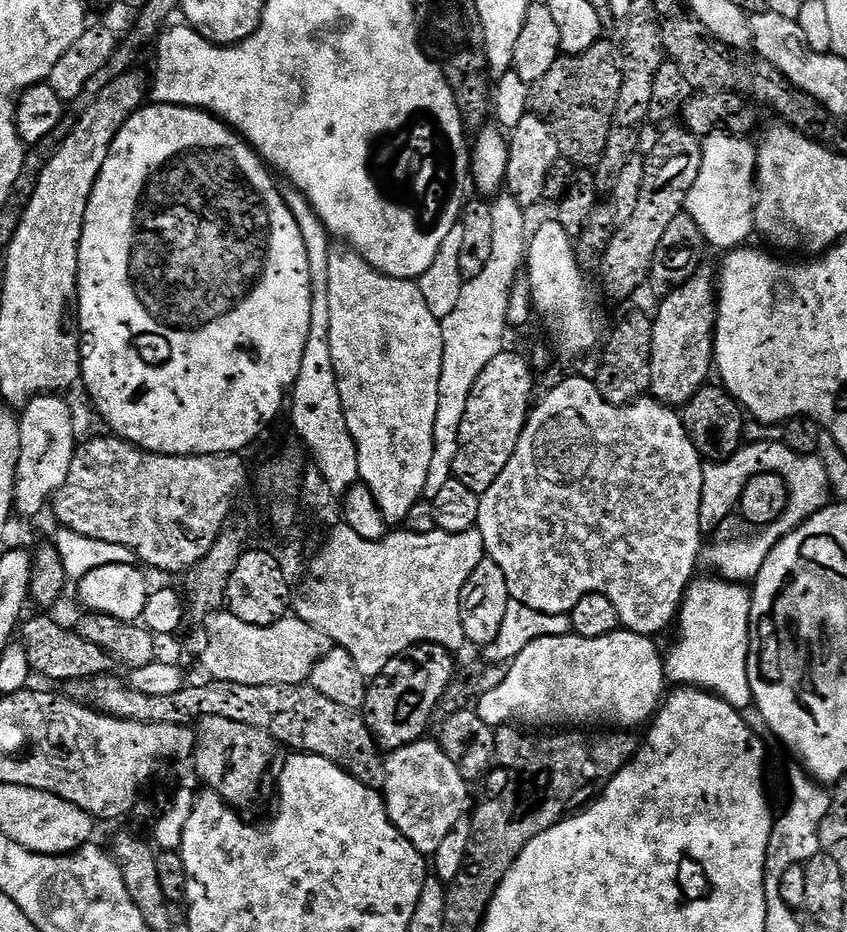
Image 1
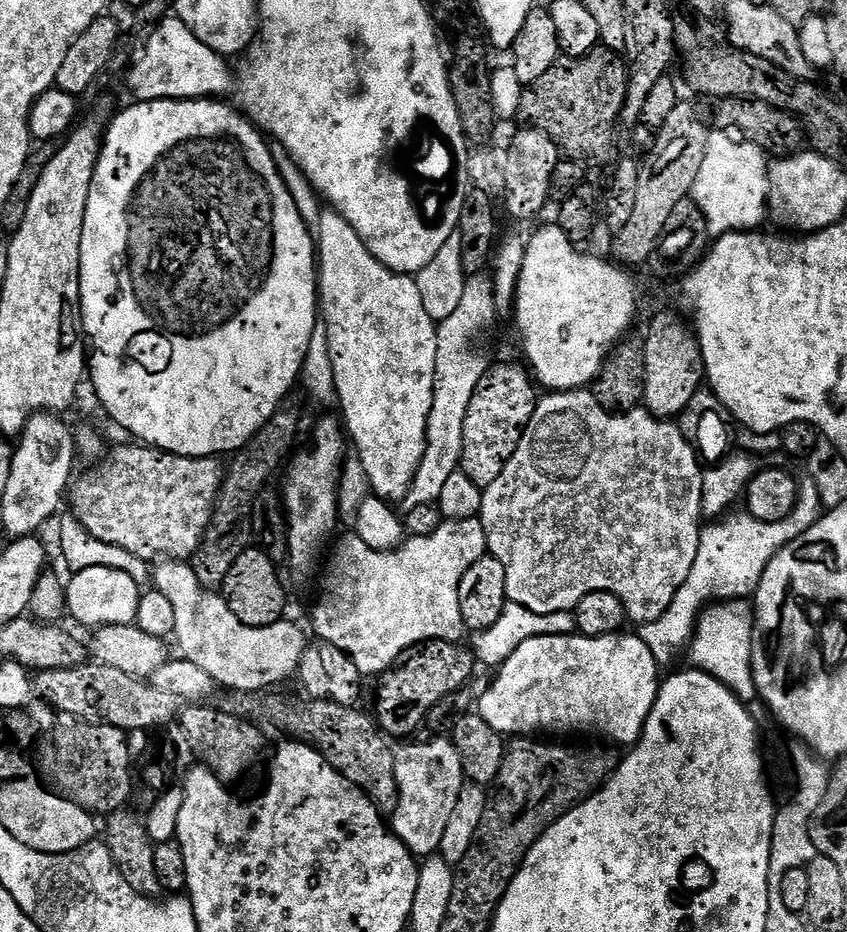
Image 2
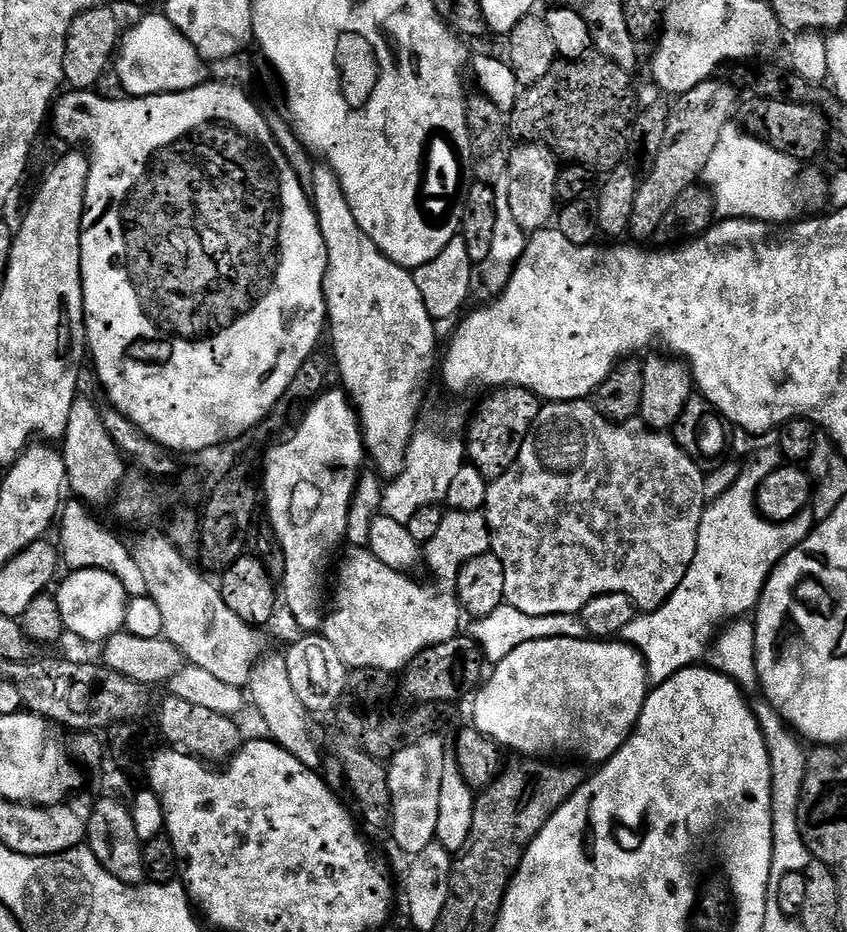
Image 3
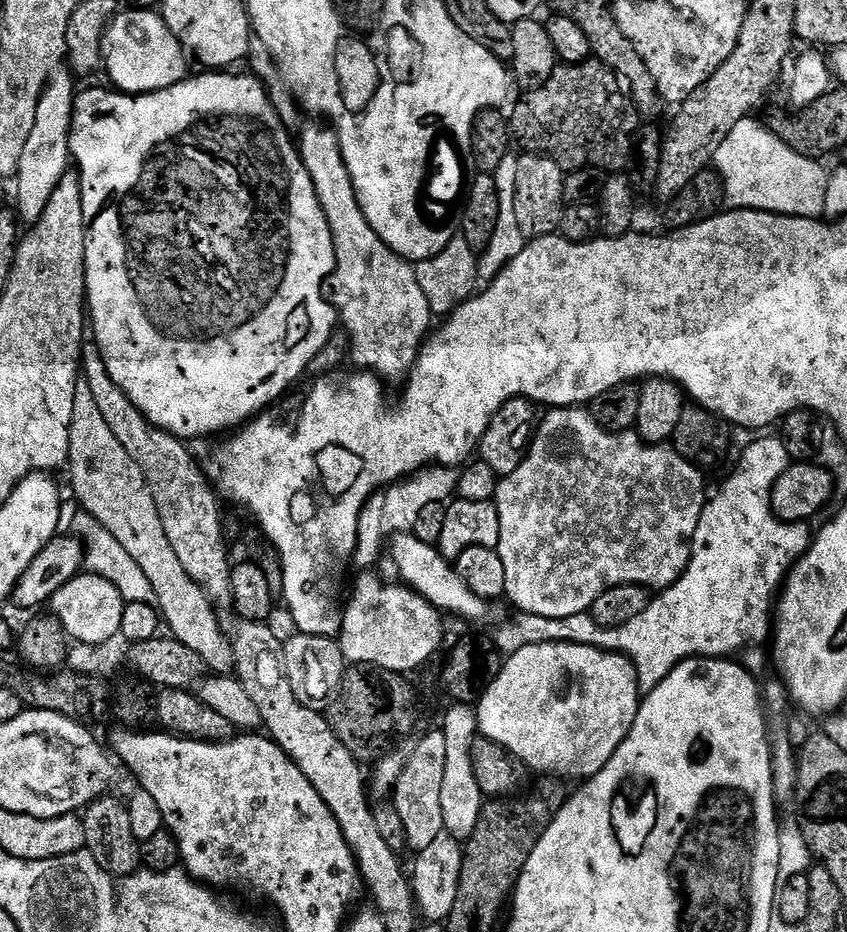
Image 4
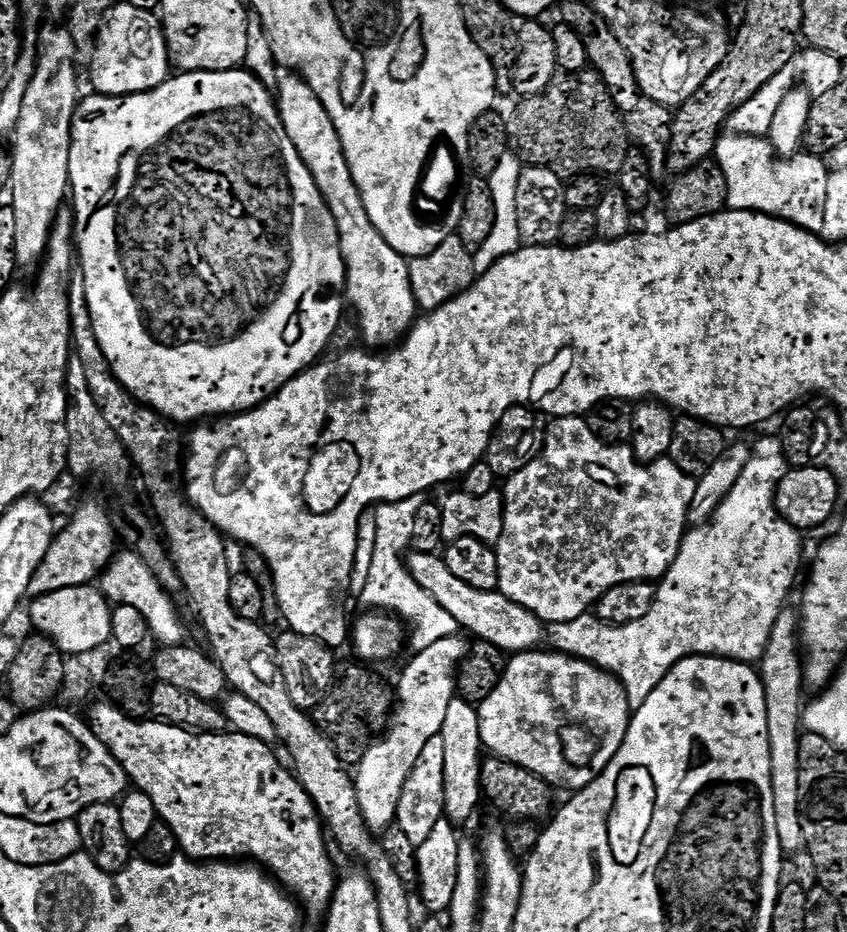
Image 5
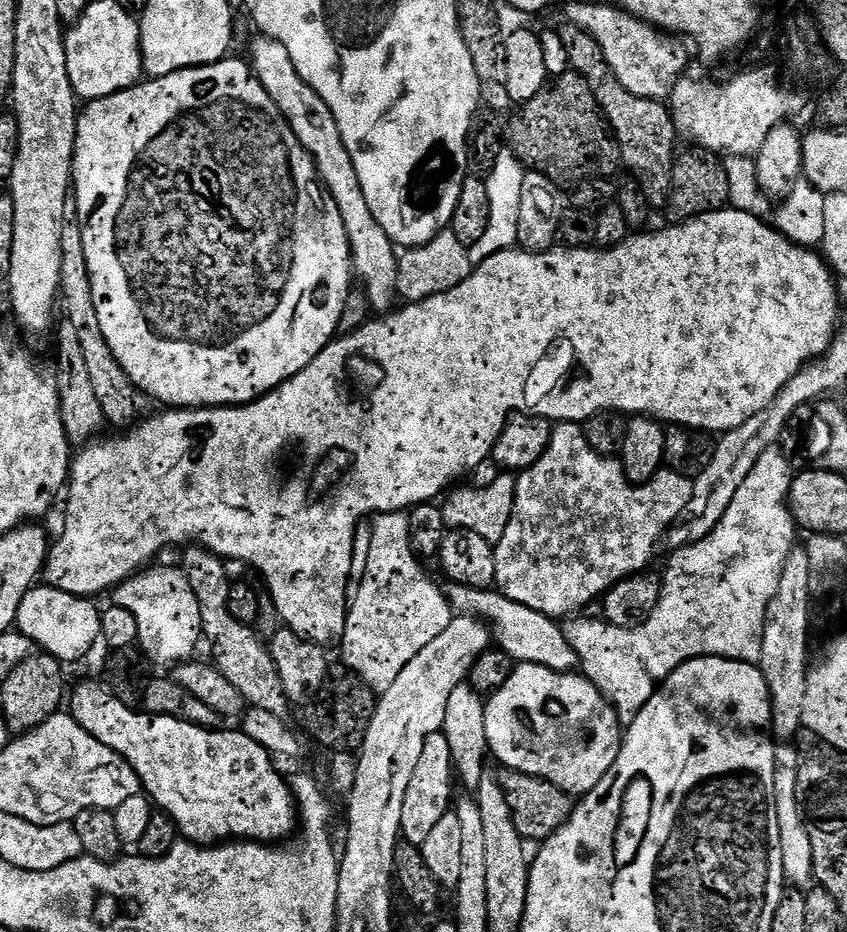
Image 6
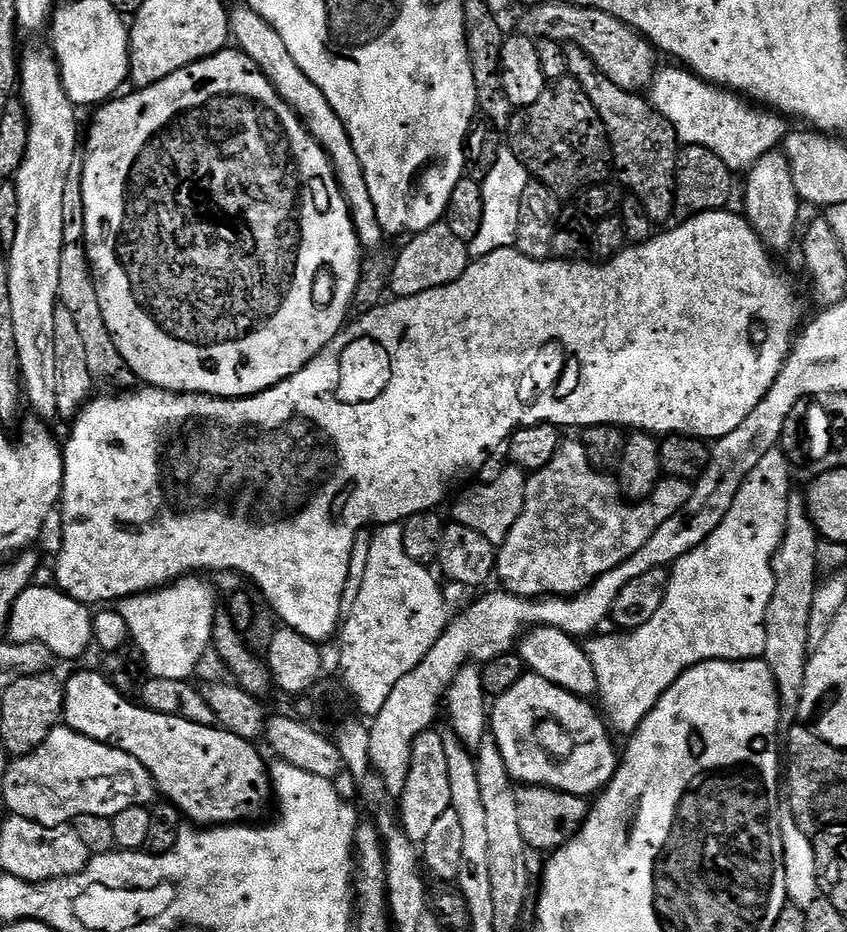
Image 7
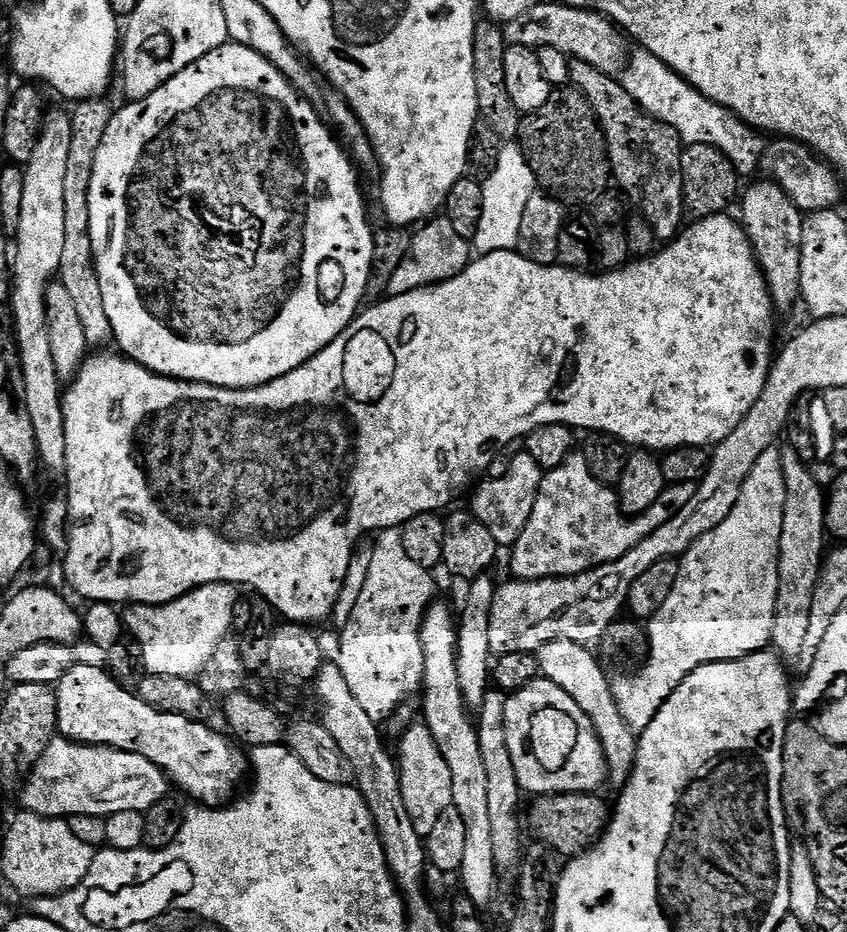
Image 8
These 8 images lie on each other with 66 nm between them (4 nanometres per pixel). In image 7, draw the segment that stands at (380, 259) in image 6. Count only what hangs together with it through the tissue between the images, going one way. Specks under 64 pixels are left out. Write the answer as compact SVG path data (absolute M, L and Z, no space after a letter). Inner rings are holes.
M233 7L228 18L228 27L234 44L236 40L235 47L247 54L260 67L260 71L266 74L266 78L270 78L280 97L295 110L296 115L303 120L308 133L324 147L326 154L332 160L336 181L340 184L344 197L348 199L348 209L352 212L352 221L360 239L361 249L379 249L376 247L386 240L386 233L378 222L378 210L374 210L374 201L370 199L370 186L366 184L362 162L358 162L358 154L354 154L354 142L350 142L350 134L346 134L346 126L342 118L338 118L334 106L326 102L326 94L322 94L322 90L318 90L318 86L314 86L314 82L310 82L310 78L302 74L298 62L294 62L290 50L286 50L286 42L282 42L278 30L274 30L274 26L270 26L270 22L266 22L266 18L259 16L253 8Z

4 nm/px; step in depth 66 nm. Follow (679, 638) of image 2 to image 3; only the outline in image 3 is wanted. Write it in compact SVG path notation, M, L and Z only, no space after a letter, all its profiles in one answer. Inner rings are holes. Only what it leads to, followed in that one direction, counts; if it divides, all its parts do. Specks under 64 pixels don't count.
M756 458L740 469L740 477L721 497L711 501L702 514L702 522L698 526L698 546L694 554L694 562L690 562L690 570L686 570L686 578L670 594L670 598L658 610L638 614L626 626L622 634L623 643L631 644L644 656L644 665L648 668L648 678L653 685L670 679L683 668L691 668L709 655L718 630L733 621L755 613L760 596L764 593L770 574L780 564L780 560L790 550L794 550L808 537L809 532L795 520L787 520L785 524L774 524L764 519L756 509L758 486L762 486L766 475L766 467L762 459Z

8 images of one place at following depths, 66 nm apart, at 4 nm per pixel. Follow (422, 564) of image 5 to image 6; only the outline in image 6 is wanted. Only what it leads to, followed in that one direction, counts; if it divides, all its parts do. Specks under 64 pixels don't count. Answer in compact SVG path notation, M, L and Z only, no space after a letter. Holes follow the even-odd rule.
M449 583L446 595L449 604L457 613L474 616L487 622L500 651L507 654L516 664L537 664L555 672L577 671L578 661L574 646L566 642L563 627L553 617L538 610L530 610L530 606L522 606L506 598L498 590L467 588L461 584Z

